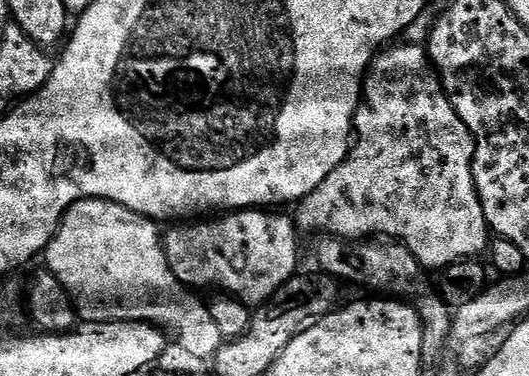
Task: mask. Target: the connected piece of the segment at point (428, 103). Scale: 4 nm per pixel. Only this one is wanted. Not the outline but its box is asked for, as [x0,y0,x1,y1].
[296,44,492,271]

